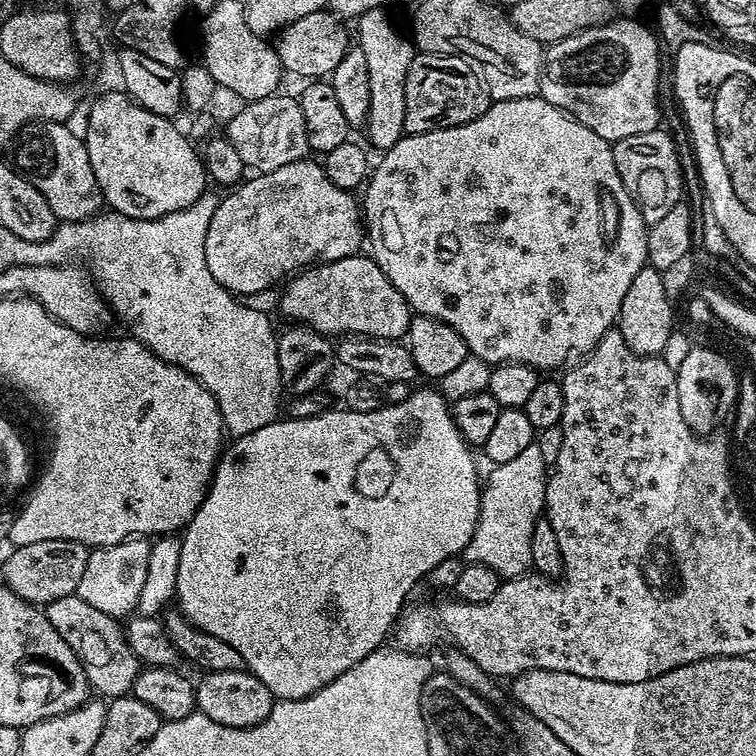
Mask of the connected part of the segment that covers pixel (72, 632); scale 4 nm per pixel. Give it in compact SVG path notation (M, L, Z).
M75 594L50 602L46 606L46 611L50 618L50 626L54 626L58 634L62 634L66 646L70 646L78 662L82 662L89 689L93 693L104 698L115 698L131 693L132 683L142 665L134 650L130 650L121 621L117 617L107 616L96 610Z

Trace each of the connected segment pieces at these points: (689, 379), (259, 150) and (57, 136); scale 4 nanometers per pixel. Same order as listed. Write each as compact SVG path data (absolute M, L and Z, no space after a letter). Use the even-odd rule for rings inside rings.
M693 346L687 357L683 359L682 366L676 369L676 385L678 386L678 406L682 406L682 418L686 420L686 426L698 434L712 434L716 427L729 419L730 413L737 405L739 394L738 371L720 352L715 352L712 348L700 348Z
M277 94L247 101L243 110L226 124L226 135L234 142L234 150L238 150L244 165L256 174L273 172L278 166L290 166L290 162L303 160L310 152L302 106L295 95Z
M37 120L24 127L18 137L15 167L45 195L57 221L89 220L102 208L100 187L90 166L83 139L59 120Z

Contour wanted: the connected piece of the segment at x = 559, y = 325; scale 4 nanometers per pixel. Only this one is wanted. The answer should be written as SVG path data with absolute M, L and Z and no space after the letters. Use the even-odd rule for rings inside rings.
M537 94L527 96L526 98L518 98L517 100L498 100L489 103L486 111L481 116L475 116L470 122L459 124L458 126L450 126L449 128L439 128L433 132L423 132L422 134L414 134L409 136L404 134L401 139L388 151L380 156L381 160L375 161L374 167L371 169L370 175L366 180L366 187L363 189L364 200L362 196L362 219L366 225L366 240L372 249L370 255L376 261L376 265L382 270L382 274L386 274L386 278L390 278L390 282L398 290L398 294L402 294L408 302L409 308L418 316L429 316L435 320L446 322L450 326L454 326L454 330L458 330L458 334L462 334L462 342L466 342L469 353L473 357L484 360L489 366L497 364L525 364L531 368L539 370L544 374L552 374L555 368L564 370L573 362L579 361L588 355L594 346L598 346L598 342L607 332L613 331L614 325L619 321L620 311L622 310L622 298L626 298L626 290L630 290L630 282L634 282L634 274L638 274L638 270L642 270L648 264L648 229L649 225L645 224L640 208L630 198L630 194L626 190L626 186L622 186L622 178L618 178L618 170L614 166L614 154L612 153L612 144L604 140L598 134L594 134L594 130L590 130L586 126L582 126L582 122L574 119L569 112L564 112L558 106L554 106L550 102L546 102L543 96ZM604 186L605 190L612 192L612 198L616 202L616 208L620 211L620 217L616 220L616 237L613 238L612 244L604 241L604 232L600 229L600 202L598 196L600 187Z

